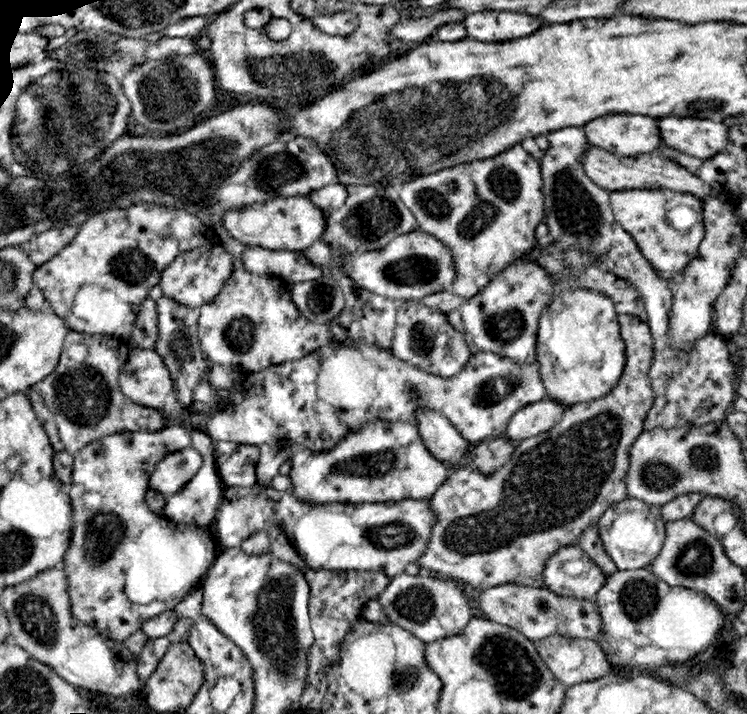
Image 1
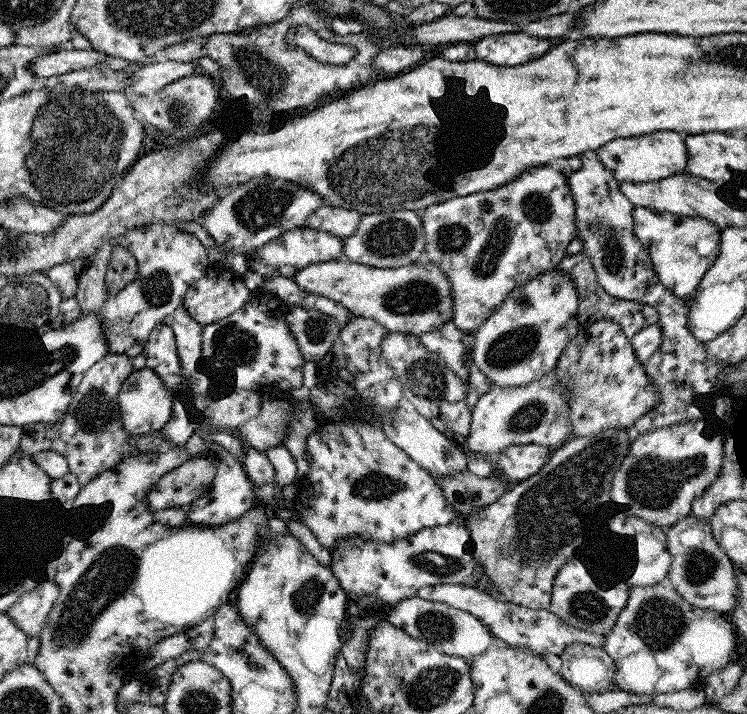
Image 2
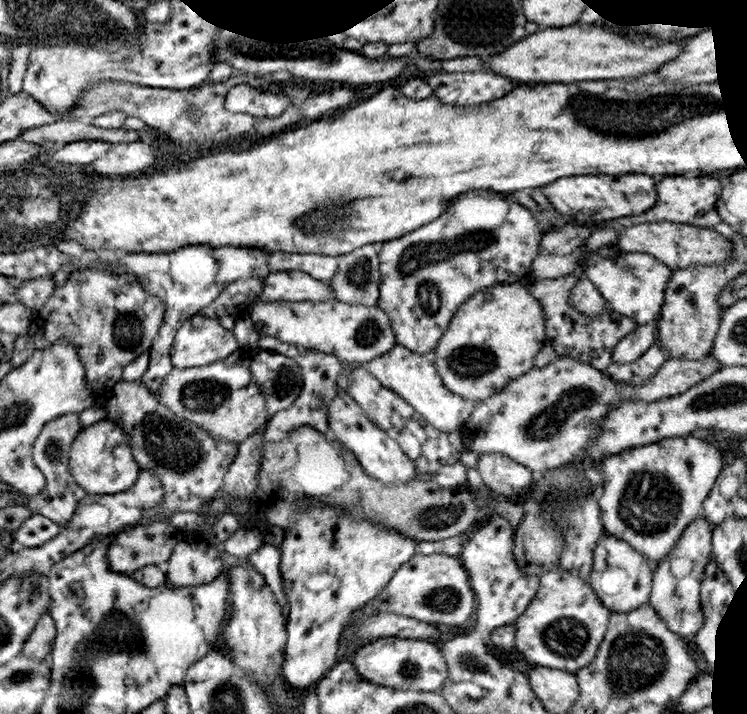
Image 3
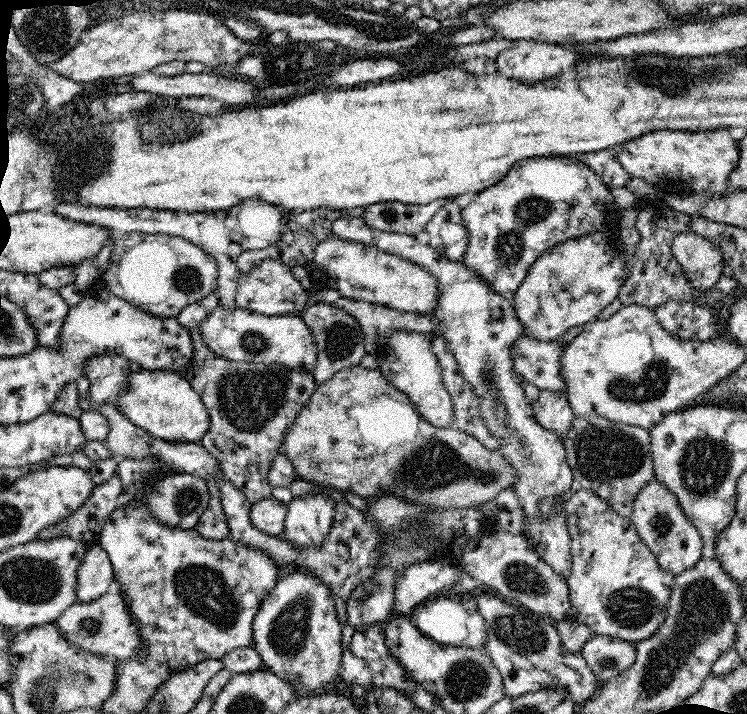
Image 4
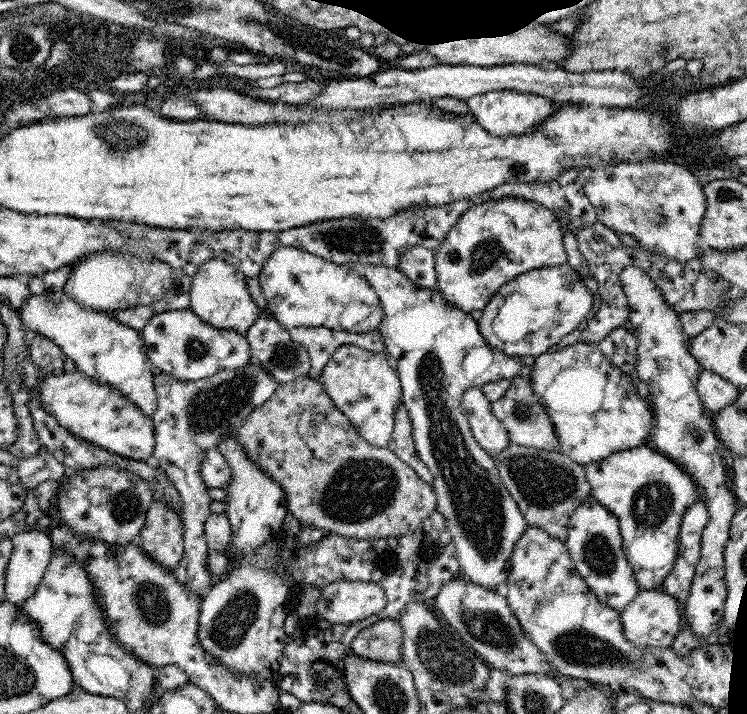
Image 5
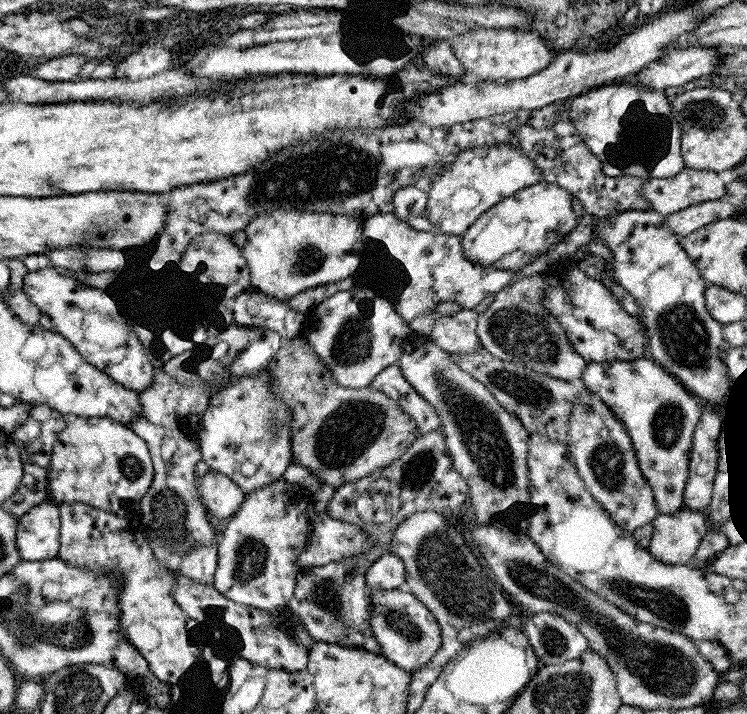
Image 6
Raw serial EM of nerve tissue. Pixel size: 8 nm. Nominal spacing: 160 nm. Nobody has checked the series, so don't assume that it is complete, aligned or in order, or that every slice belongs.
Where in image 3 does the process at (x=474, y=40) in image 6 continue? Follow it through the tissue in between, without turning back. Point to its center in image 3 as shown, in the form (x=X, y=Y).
(x=471, y=89)

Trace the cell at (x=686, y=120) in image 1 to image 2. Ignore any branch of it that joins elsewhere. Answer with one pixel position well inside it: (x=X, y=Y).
(x=721, y=158)

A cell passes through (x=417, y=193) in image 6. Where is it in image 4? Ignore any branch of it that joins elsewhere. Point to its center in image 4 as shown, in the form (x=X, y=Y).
(x=447, y=236)

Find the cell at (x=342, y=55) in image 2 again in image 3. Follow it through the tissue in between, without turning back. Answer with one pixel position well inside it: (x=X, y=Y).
(x=244, y=99)

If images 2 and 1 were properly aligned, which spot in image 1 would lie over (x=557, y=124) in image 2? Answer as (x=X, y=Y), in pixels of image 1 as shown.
(x=546, y=106)

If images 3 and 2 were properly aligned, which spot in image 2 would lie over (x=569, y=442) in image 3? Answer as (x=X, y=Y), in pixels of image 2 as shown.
(x=582, y=420)

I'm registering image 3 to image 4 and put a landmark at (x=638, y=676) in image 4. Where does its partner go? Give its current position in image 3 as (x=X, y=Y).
(x=585, y=711)

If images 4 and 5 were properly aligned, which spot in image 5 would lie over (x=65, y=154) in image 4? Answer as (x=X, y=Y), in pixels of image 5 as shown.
(x=27, y=155)

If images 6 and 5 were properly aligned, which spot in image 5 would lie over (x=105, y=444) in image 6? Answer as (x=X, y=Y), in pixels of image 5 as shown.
(x=104, y=473)

